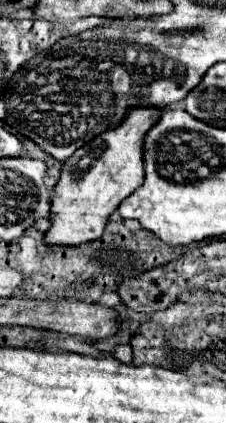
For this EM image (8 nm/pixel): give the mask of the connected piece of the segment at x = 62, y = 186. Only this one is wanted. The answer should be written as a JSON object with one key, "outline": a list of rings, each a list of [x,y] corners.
{"outline":[[[130,109],[122,125],[94,137],[64,163],[62,175],[52,191],[50,229],[44,243],[54,247],[78,247],[102,237],[108,217],[144,181],[142,143],[158,119],[158,109]]]}

